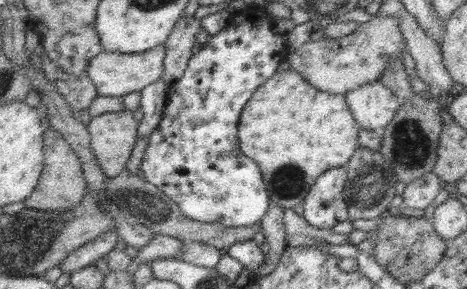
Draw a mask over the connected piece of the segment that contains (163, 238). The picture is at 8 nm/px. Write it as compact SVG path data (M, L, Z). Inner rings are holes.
M156 233L155 239L146 248L138 249L137 257L126 271L136 273L143 262L168 258L180 259L183 246L183 241L174 236Z

